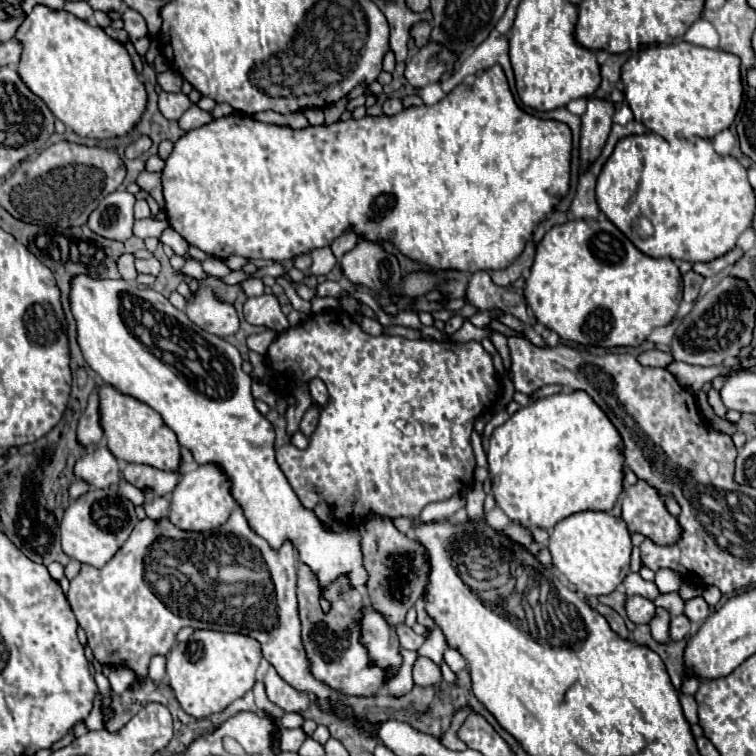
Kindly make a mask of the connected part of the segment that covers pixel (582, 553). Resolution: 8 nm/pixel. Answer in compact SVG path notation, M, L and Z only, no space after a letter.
M580 511L554 525L548 543L554 567L584 595L608 595L630 573L630 531L620 517L606 511Z

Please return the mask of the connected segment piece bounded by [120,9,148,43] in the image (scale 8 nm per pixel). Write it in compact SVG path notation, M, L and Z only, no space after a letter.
M128 9L128 11L124 11L120 17L124 19L124 29L128 31L128 35L130 35L132 43L134 43L136 39L140 39L140 37L146 37L146 35L148 35L146 21L144 21L144 17L142 17L140 13L136 13L136 11Z

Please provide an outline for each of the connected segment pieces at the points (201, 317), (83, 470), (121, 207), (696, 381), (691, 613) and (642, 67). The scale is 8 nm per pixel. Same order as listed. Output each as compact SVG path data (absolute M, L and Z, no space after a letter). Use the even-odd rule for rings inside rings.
M198 289L196 297L186 307L186 315L200 329L214 333L218 337L228 337L238 331L238 315L230 303L218 301L212 289ZM194 301L194 303L192 303Z
M100 443L94 449L88 449L76 463L74 463L74 475L82 481L86 481L90 487L110 487L120 481L120 463L116 457L106 449L104 443Z
M114 191L98 203L98 207L90 213L86 225L106 239L126 241L132 237L134 201L134 195L128 191Z
M672 361L670 365L666 365L666 369L678 379L678 383L684 389L698 391L698 389L702 389L702 385L706 381L712 381L714 377L718 377L718 373L722 373L722 369L730 369L730 365L714 365L714 367L706 369L706 367L682 365L682 361Z
M694 597L694 599L688 599L684 603L684 615L692 621L692 623L702 623L706 617L708 617L710 609L708 609L708 603L702 599L702 597Z
M686 41L648 47L642 49L638 55L630 57L622 67L624 97L634 113L634 119L642 121L650 131L658 133L668 141L674 137L694 137L694 135L712 139L716 133L728 129L738 113L740 101L744 96L740 65L741 61L738 61L738 57L734 57L732 53L720 49L696 47Z

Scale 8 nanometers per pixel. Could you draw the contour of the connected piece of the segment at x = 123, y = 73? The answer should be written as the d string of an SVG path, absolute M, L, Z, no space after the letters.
M36 5L18 29L16 39L24 43L18 63L22 81L80 137L124 137L140 121L146 111L146 89L136 75L126 47L108 37L102 27L92 27L72 13Z

